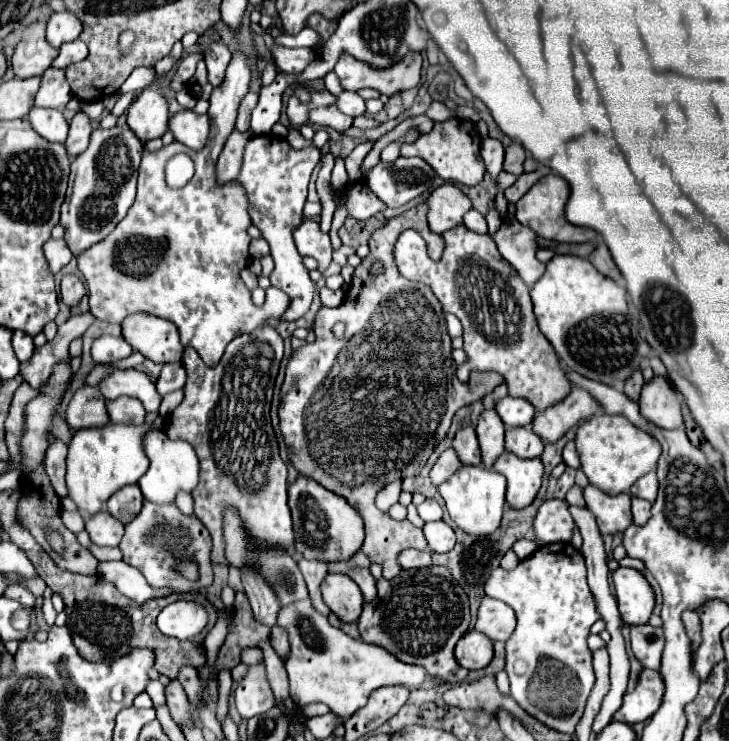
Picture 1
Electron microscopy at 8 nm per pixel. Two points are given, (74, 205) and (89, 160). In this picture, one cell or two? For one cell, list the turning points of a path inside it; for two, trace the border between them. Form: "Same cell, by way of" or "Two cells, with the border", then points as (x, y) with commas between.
Same cell, by way of (89, 183)

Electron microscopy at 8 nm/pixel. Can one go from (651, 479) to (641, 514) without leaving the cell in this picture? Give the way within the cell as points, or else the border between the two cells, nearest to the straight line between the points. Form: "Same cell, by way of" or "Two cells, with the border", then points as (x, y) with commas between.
Two cells, with the border (631, 497), (641, 497), (642, 499), (645, 499), (646, 501), (649, 501), (652, 504)

